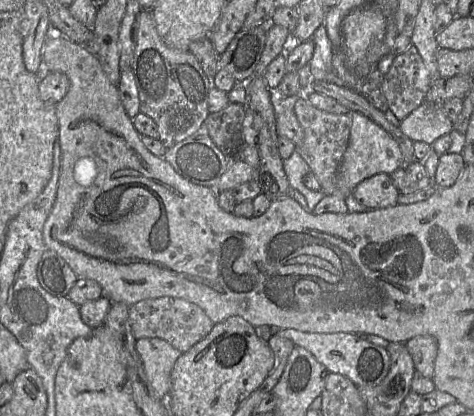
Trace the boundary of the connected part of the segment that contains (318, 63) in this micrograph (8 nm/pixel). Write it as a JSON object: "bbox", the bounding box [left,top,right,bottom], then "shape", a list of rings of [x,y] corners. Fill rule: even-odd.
{"bbox":[309,24,344,85],"shape":[[[325,24],[318,27],[311,40],[314,43],[314,52],[309,65],[315,80],[326,81],[336,85],[344,84],[335,73],[333,67],[334,48],[327,34]]]}

